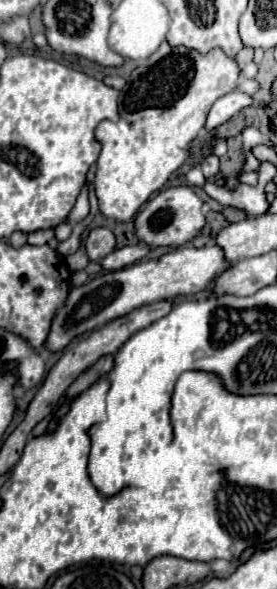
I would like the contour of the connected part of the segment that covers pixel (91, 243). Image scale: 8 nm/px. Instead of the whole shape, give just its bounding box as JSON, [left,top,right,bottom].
[85,227,115,261]

